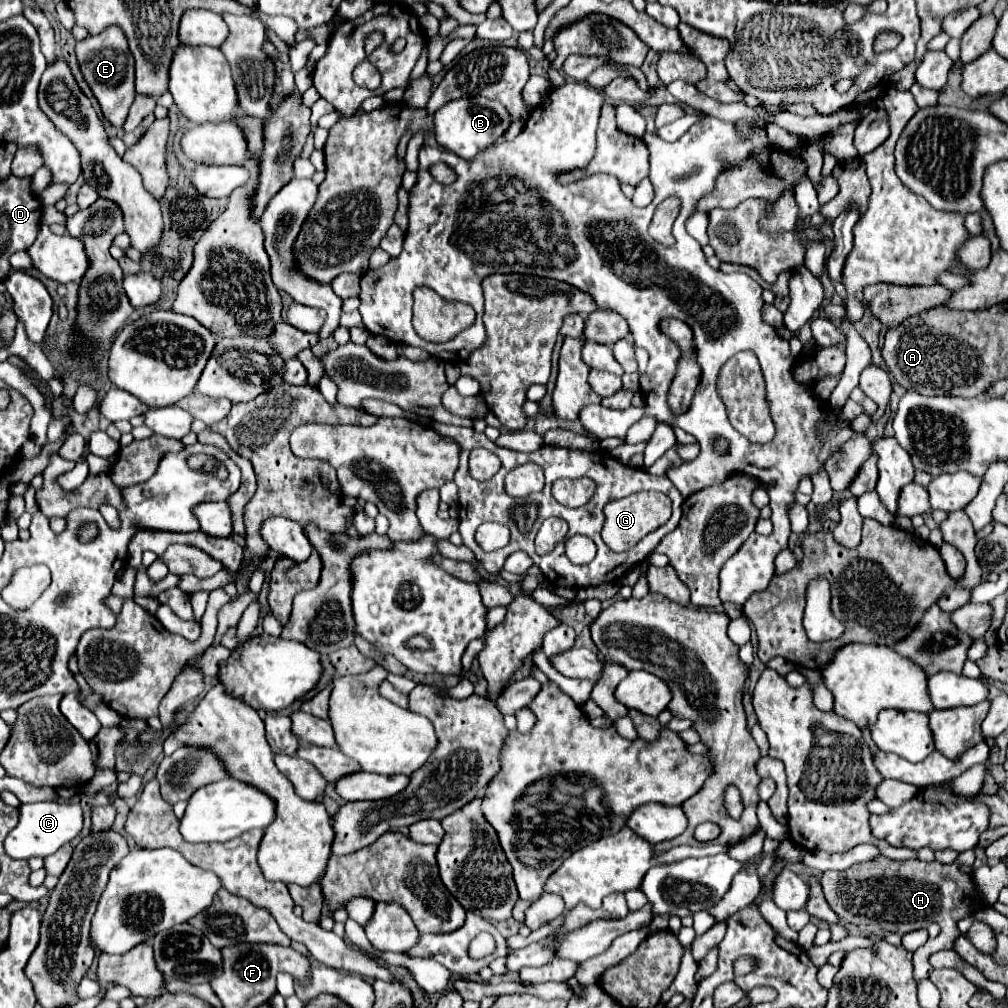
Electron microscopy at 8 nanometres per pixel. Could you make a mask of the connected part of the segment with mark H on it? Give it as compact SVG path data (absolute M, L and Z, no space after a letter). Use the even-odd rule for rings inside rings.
M975 850L961 852L953 864L939 862L921 862L921 860L889 860L885 856L877 856L865 864L853 864L843 872L825 872L821 876L821 886L831 910L845 924L863 924L873 930L887 930L897 934L907 934L911 930L925 928L931 920L941 926L941 934L929 940L915 951L913 966L915 978L927 978L931 974L931 966L927 958L933 952L953 948L957 932L957 920L971 914L975 906L979 906L981 898L971 876L961 872L961 866L973 866Z

